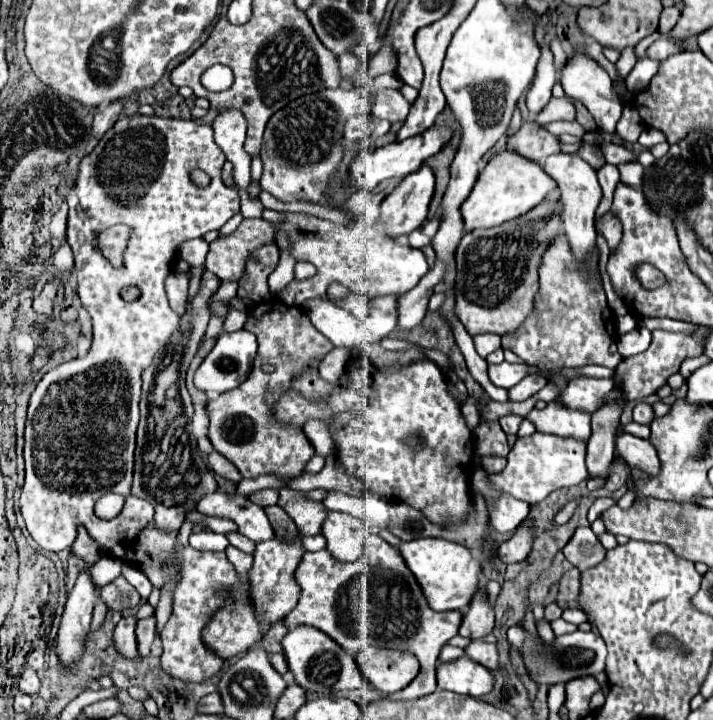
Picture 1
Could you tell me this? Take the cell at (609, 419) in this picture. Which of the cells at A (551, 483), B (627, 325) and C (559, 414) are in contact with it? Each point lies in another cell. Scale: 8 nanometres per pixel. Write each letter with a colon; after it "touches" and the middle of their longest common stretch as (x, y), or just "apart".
A: touches (585, 459)
B: apart
C: touches (590, 428)

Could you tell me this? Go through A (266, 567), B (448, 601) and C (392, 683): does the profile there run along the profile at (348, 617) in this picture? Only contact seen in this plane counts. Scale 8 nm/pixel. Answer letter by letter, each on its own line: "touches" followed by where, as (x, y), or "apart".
A: touches (297, 584)
B: touches (421, 589)
C: touches (418, 663)

